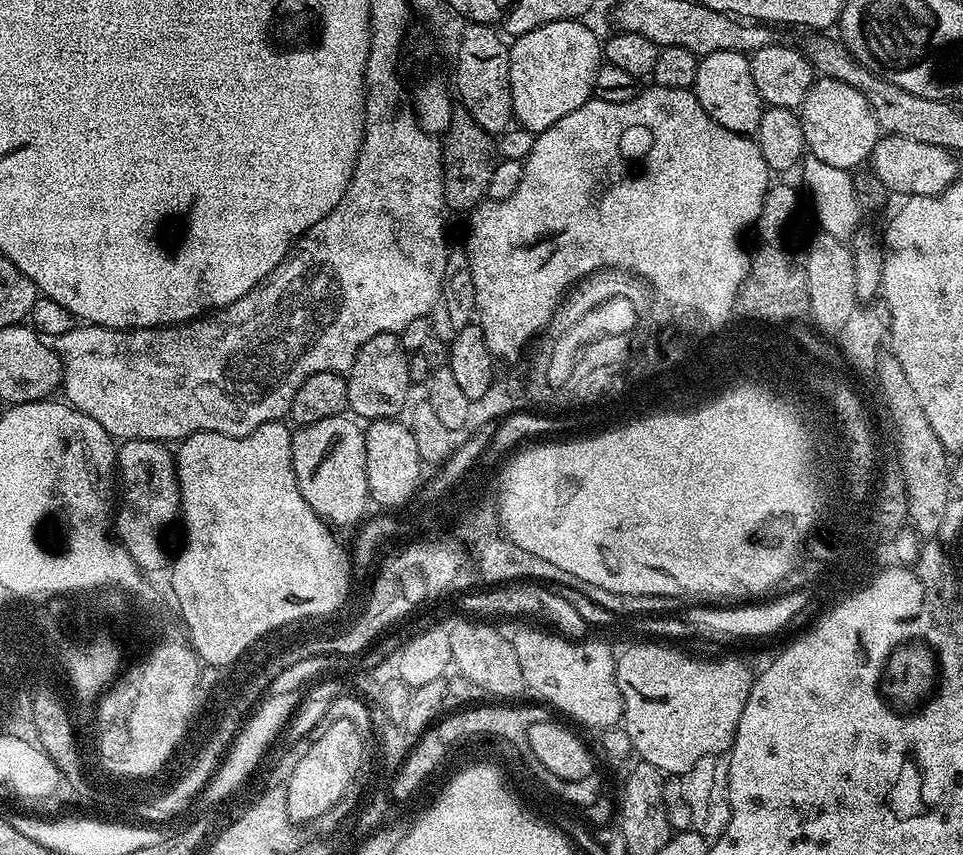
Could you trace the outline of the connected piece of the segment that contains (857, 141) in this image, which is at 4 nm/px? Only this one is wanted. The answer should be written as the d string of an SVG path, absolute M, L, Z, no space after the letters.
M813 79L806 98L800 103L798 115L802 122L805 149L829 166L859 169L863 165L860 163L863 160L865 163L871 157L882 135L878 118L874 118L874 110L870 110L870 102L866 102L866 98L862 98L854 86L846 86L846 82Z

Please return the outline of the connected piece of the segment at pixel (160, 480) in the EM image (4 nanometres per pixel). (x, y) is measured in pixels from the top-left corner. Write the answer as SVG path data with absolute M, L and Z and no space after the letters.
M126 440L116 450L116 472L118 484L124 489L118 492L118 507L114 512L114 536L122 547L130 554L132 561L141 573L165 571L164 548L160 545L160 539L164 531L180 515L180 487L176 477L176 461L171 451L167 452L165 445L159 440Z

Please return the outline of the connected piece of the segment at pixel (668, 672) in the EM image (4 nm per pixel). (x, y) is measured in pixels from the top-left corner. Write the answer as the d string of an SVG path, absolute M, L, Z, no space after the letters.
M636 642L616 656L616 681L624 699L622 727L630 736L633 753L643 763L665 774L686 774L698 758L718 756L731 749L738 718L742 718L746 698L750 698L754 672L740 660L699 660L660 643L664 642Z

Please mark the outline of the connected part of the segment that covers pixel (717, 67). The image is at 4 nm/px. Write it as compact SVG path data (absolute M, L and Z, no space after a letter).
M715 52L703 57L698 66L694 91L702 110L706 110L706 114L710 114L710 118L714 118L718 126L726 126L726 130L741 134L755 133L766 105L760 99L758 86L754 86L745 53Z

